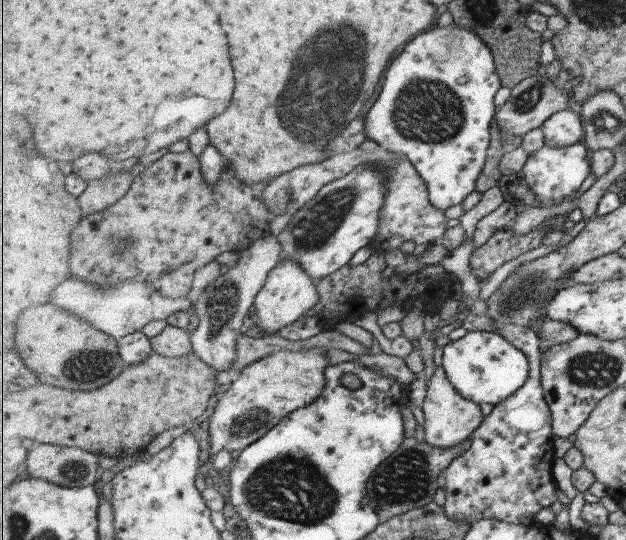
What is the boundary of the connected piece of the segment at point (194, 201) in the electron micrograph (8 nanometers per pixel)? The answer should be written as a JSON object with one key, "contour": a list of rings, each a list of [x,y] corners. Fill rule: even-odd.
{"contour":[[[191,148],[184,153],[167,153],[161,160],[152,164],[149,168],[140,170],[135,184],[133,184],[124,199],[116,202],[112,207],[106,208],[105,211],[89,215],[88,217],[84,216],[79,226],[74,228],[72,232],[72,259],[70,260],[72,274],[78,279],[83,279],[94,285],[100,284],[101,286],[111,286],[113,282],[121,283],[125,282],[125,280],[138,281],[139,283],[148,282],[153,285],[153,288],[157,288],[163,296],[188,298],[189,294],[193,292],[193,280],[197,280],[197,272],[201,272],[201,268],[205,268],[207,264],[215,262],[217,256],[221,256],[225,252],[231,252],[231,250],[235,252],[243,251],[255,243],[256,240],[272,234],[271,222],[275,220],[276,214],[269,208],[264,196],[266,188],[276,180],[277,178],[269,179],[267,183],[246,183],[238,177],[235,169],[230,169],[226,160],[226,166],[222,172],[221,180],[216,187],[212,187],[212,184],[205,178],[202,159]]]}

